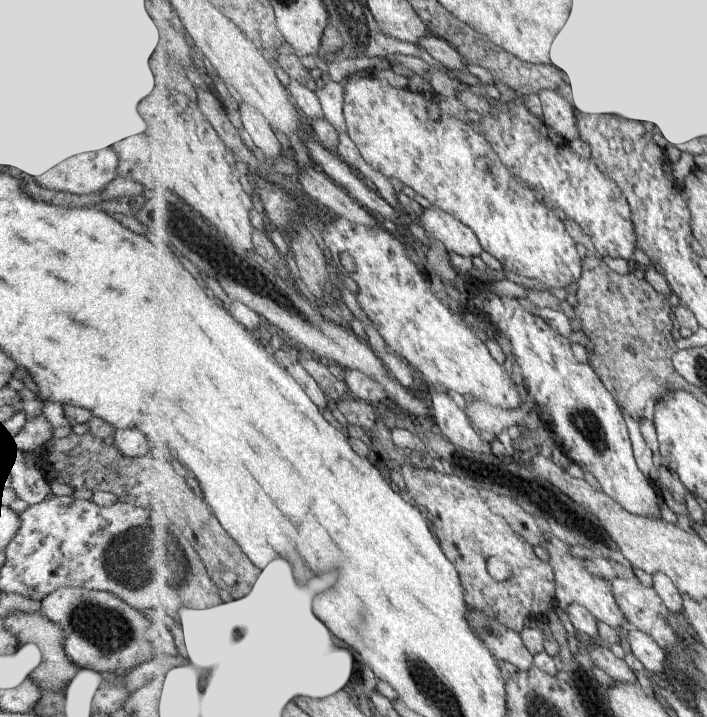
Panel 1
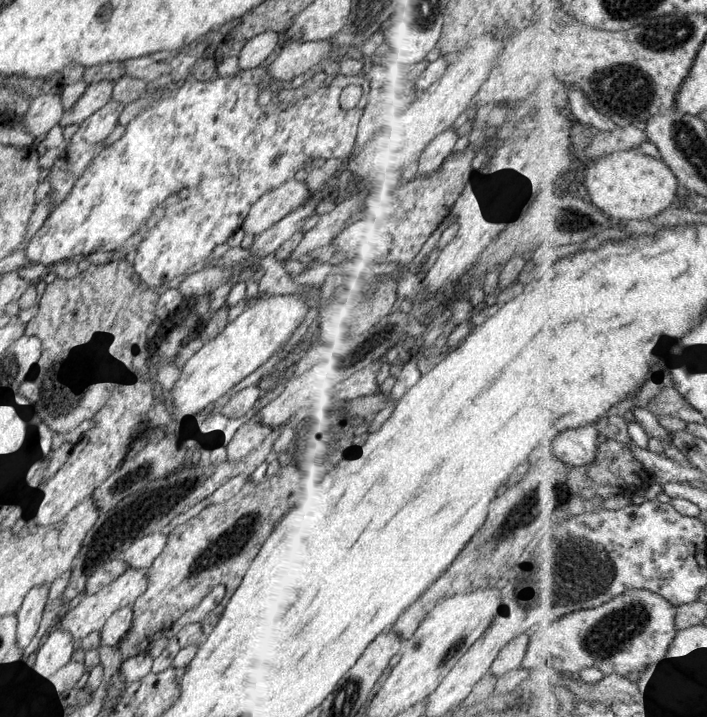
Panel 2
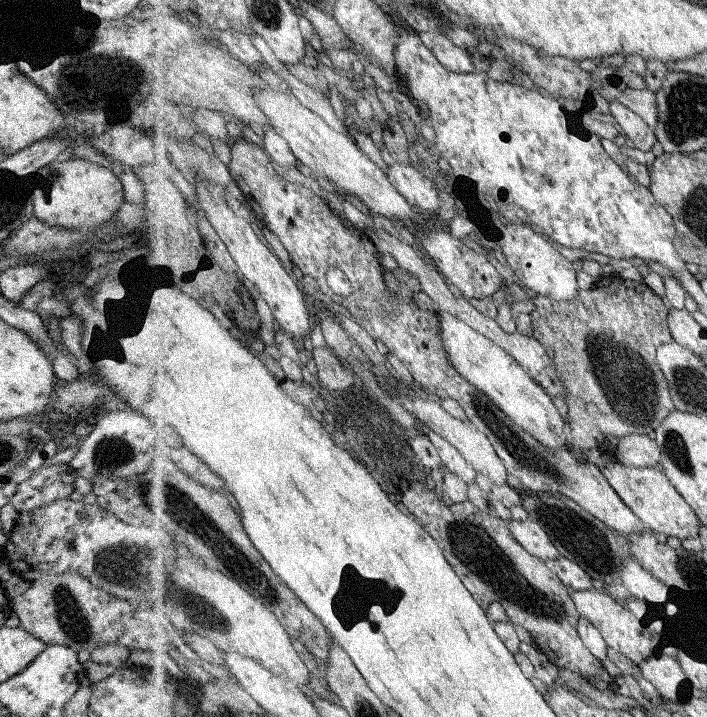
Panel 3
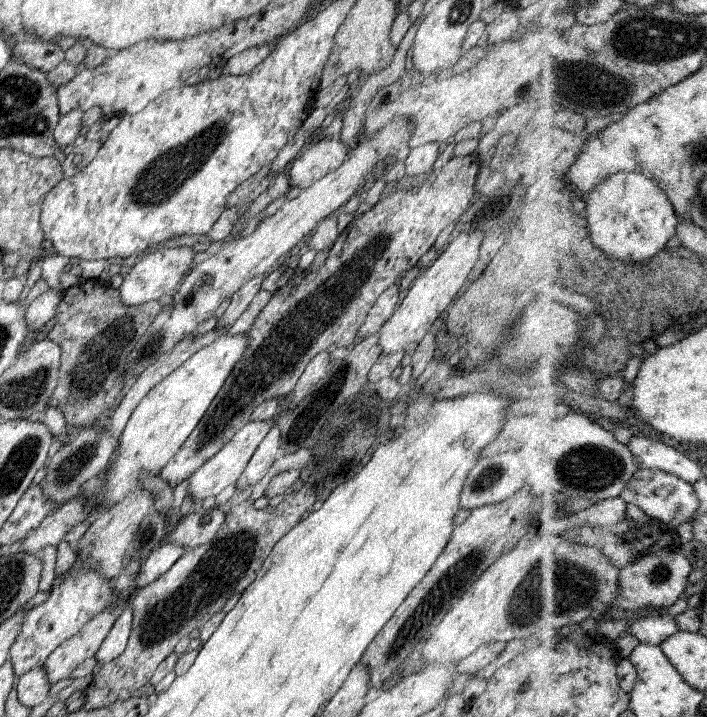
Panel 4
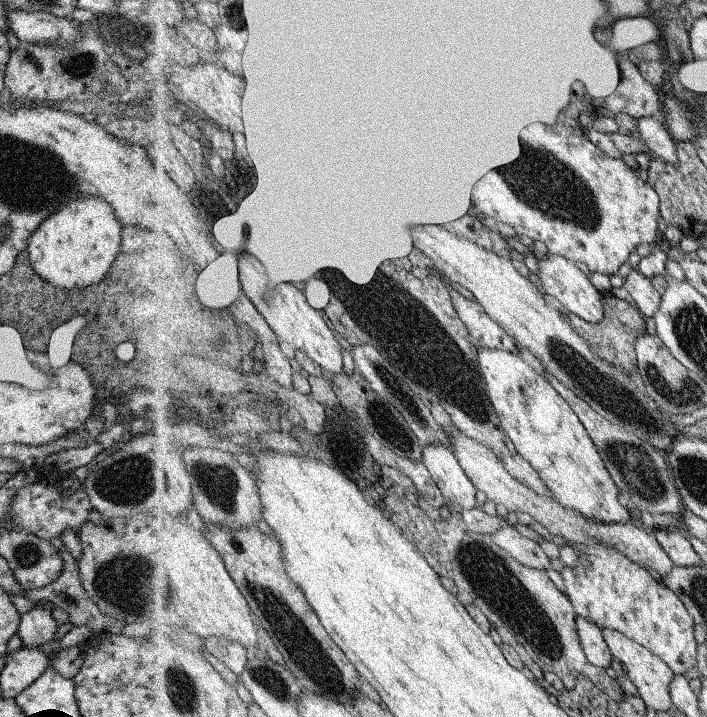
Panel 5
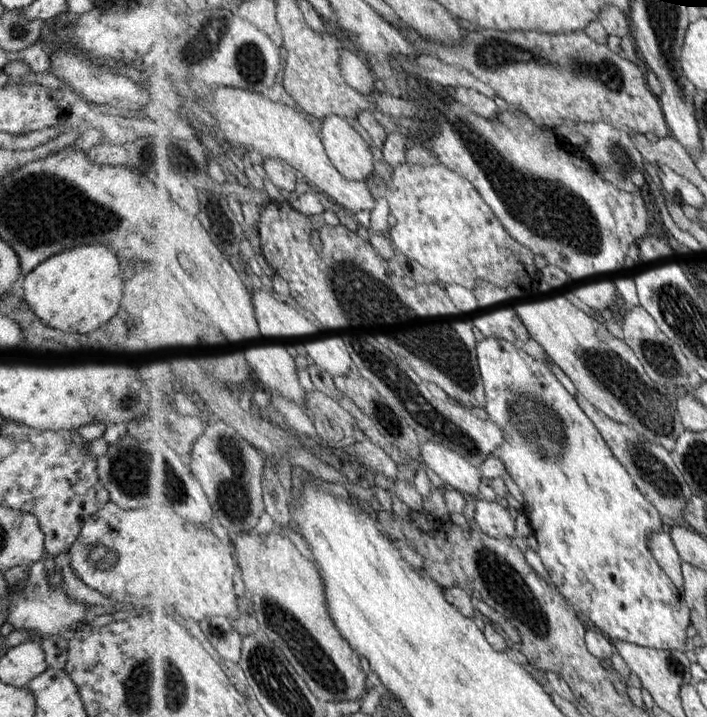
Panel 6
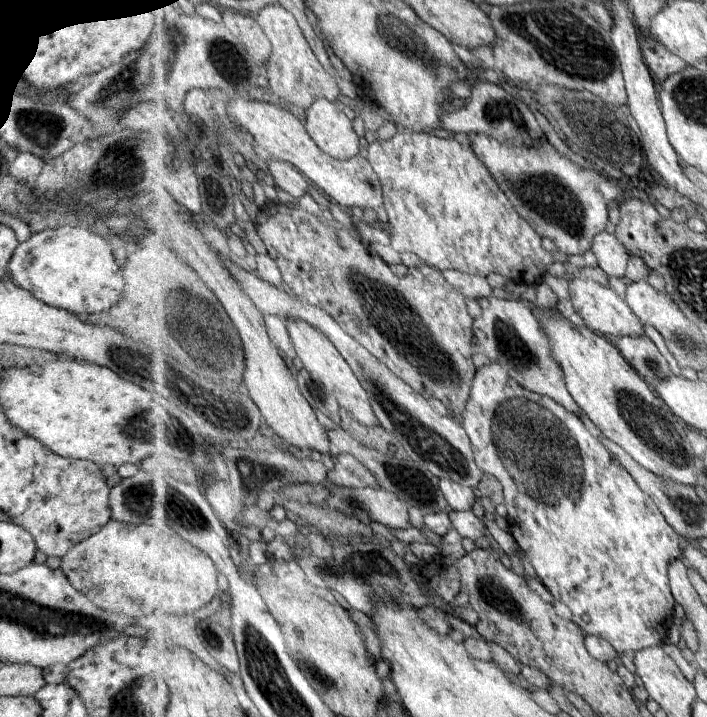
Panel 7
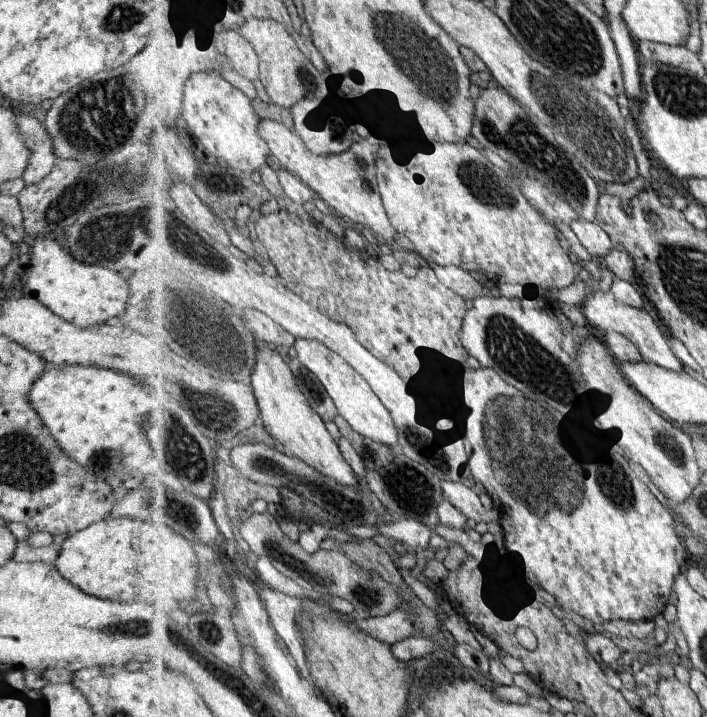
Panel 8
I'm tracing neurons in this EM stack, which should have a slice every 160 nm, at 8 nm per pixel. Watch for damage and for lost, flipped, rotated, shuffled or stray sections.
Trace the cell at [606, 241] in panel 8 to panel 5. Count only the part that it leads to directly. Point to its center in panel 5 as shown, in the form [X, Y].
[648, 299]

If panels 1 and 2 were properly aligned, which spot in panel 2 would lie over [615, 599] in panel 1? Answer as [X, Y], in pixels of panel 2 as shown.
[92, 592]

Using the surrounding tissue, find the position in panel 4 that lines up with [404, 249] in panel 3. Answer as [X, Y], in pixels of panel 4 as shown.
[302, 249]

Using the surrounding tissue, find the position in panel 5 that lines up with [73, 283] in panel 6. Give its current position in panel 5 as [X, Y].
[69, 256]

